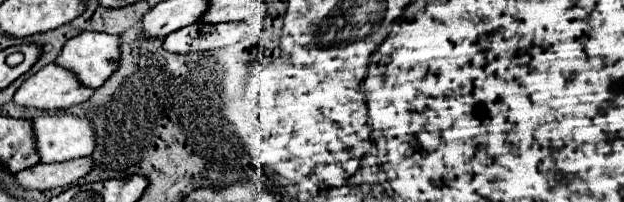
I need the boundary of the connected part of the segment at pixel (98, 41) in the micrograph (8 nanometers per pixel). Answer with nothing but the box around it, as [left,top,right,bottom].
[55,33,119,89]

